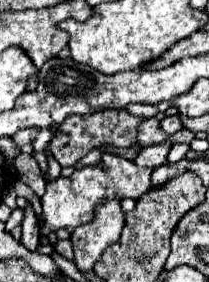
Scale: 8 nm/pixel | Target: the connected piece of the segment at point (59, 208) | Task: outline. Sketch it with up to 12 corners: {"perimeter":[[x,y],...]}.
{"perimeter":[[104,153],[102,165],[46,185],[42,235],[92,221],[112,197],[138,199],[152,169]]}

